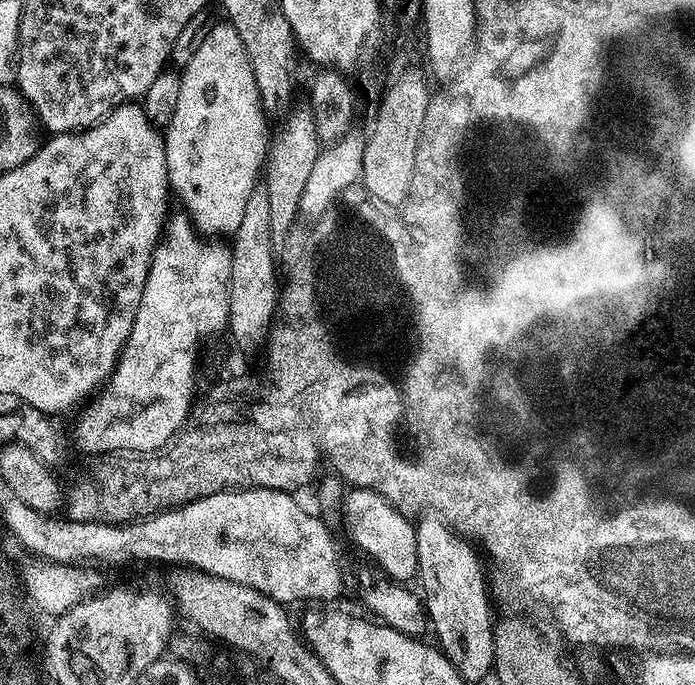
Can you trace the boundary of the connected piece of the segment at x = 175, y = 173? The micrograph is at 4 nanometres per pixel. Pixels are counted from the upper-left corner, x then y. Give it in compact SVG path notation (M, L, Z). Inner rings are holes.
M220 22L213 23L212 27L209 28L208 33L206 34L206 38L202 38L202 46L198 46L198 50L194 50L194 58L190 58L190 62L186 65L183 65L182 71L180 72L180 81L182 82L182 90L178 90L178 102L176 103L176 109L174 110L172 119L169 120L166 125L166 131L163 133L164 153L166 154L166 166L168 167L168 182L171 191L174 193L175 199L177 196L177 198L180 199L182 203L184 203L185 209L183 208L183 211L186 213L188 219L192 221L198 233L203 234L205 237L208 238L224 238L220 236L226 236L226 238L228 238L231 237L236 230L238 230L238 226L241 225L242 216L250 210L250 204L248 204L248 199L251 198L252 191L255 190L256 186L258 188L258 181L261 179L262 176L264 160L267 154L267 142L270 129L269 121L264 121L264 116L266 116L266 112L260 103L258 86L254 82L254 70L250 70L250 58L246 58L246 46L242 46L242 38L238 38L238 30L234 30L234 26L227 22L221 22L221 24Z

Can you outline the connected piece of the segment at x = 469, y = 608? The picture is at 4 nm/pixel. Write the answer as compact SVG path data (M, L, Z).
M425 515L415 527L418 581L420 580L421 586L424 587L422 601L426 613L492 614L493 605L488 603L484 568L476 557L477 549L435 515Z

